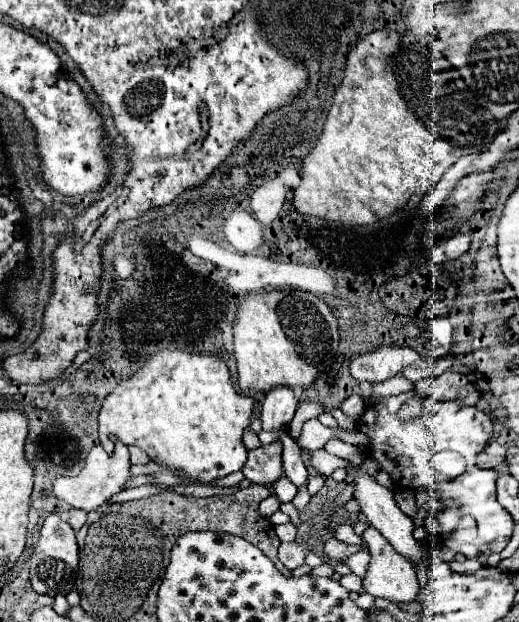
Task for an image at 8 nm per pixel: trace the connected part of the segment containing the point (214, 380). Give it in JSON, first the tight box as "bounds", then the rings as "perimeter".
{"bounds":[98,344,254,482],"perimeter":[[[176,344],[156,350],[150,358],[140,362],[138,370],[120,380],[114,390],[104,398],[98,416],[100,444],[106,452],[114,450],[112,438],[124,444],[134,444],[142,448],[156,464],[178,470],[182,478],[198,478],[210,482],[222,478],[230,472],[240,470],[246,464],[246,448],[242,444],[242,432],[250,426],[254,400],[246,394],[234,390],[228,366],[210,352],[186,352]]]}

